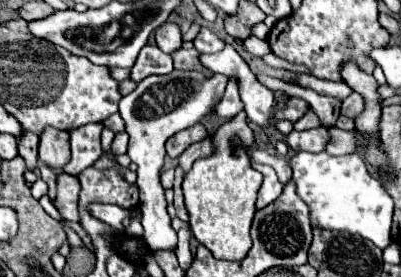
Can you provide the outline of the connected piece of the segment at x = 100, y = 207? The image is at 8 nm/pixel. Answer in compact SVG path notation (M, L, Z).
M93 203L93 205L89 205L87 207L87 211L95 217L95 219L99 219L99 221L103 221L105 225L109 225L111 229L121 229L121 221L125 219L125 217L133 217L137 211L125 211L125 209L121 209L121 207L117 207L117 205L105 205L105 203Z

